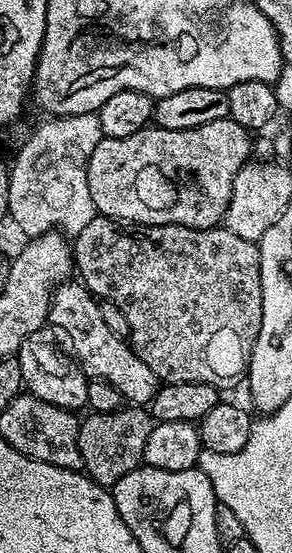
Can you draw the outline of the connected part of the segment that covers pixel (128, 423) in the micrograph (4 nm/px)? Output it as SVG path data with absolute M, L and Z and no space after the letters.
M122 406L115 412L89 412L86 417L86 420L82 419L79 423L79 454L85 475L96 484L112 486L119 482L119 478L123 478L123 474L131 474L131 470L142 467L143 446L147 446L147 438L155 423L144 407Z

